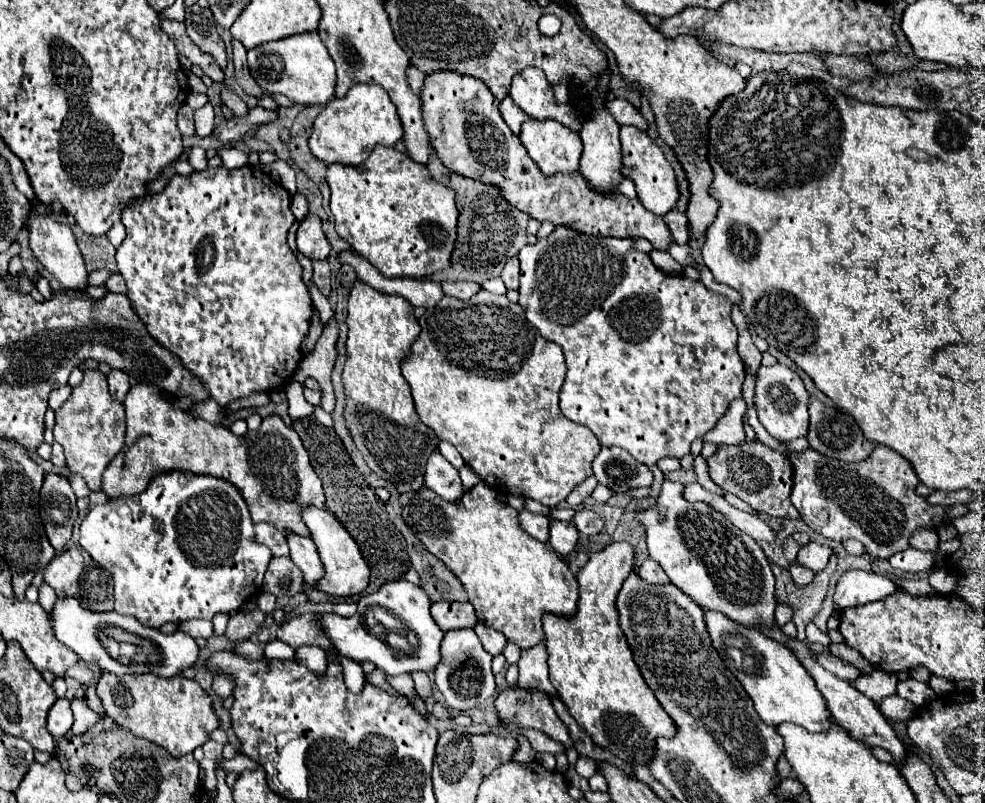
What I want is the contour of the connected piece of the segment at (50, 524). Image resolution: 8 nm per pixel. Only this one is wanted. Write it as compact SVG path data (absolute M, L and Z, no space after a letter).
M46 473L40 489L40 519L50 545L62 551L72 537L72 527L78 517L76 495L68 479L56 473Z

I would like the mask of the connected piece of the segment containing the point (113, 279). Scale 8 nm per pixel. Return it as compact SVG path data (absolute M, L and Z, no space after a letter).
M112 273L112 275L106 279L104 287L106 287L110 293L126 293L126 285L124 285L124 279L122 279L120 273Z

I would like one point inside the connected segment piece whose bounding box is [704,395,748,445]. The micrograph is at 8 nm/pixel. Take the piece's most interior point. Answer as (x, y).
(729, 430)

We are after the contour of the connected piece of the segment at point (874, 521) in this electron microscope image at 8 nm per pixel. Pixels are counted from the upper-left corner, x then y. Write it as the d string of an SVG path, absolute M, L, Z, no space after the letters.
M876 445L868 459L848 463L830 459L814 449L788 455L794 469L792 505L816 533L836 543L858 539L872 557L888 559L908 547L912 531L918 527L944 525L944 507L928 505L924 497L914 493L918 477L912 465L886 445Z

